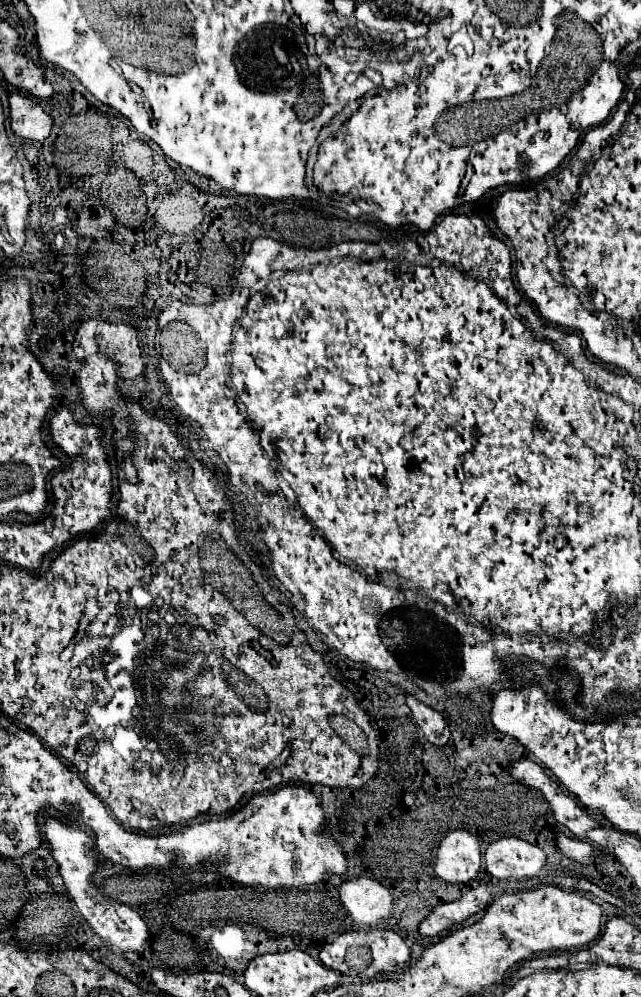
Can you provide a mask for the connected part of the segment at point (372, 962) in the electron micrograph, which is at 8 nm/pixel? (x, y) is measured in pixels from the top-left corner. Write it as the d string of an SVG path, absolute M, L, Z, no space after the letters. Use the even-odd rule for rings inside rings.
M352 929L352 931L346 931L344 935L340 935L338 939L334 939L332 943L326 943L320 951L320 961L326 967L330 967L332 971L338 971L342 975L372 979L378 973L394 973L400 965L408 963L410 961L410 947L394 931Z

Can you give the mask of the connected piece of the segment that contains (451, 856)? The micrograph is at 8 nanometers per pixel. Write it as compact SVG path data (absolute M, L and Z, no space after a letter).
M466 829L446 833L436 851L434 871L448 883L468 883L478 875L480 861L468 859L474 849L474 837Z

